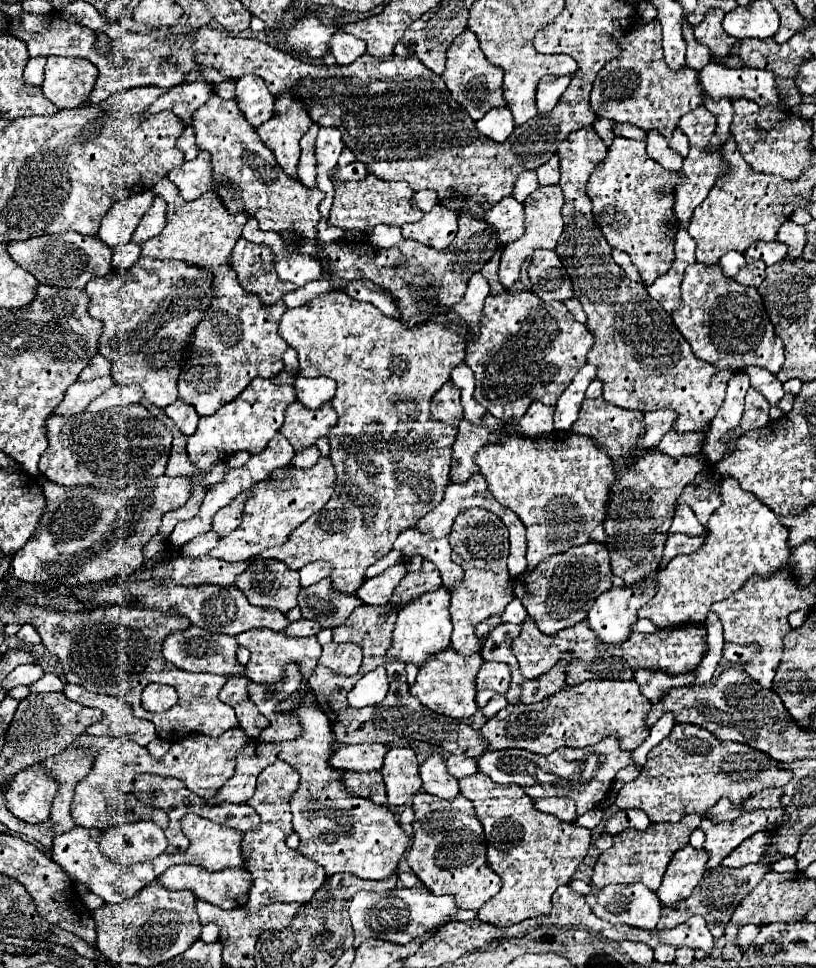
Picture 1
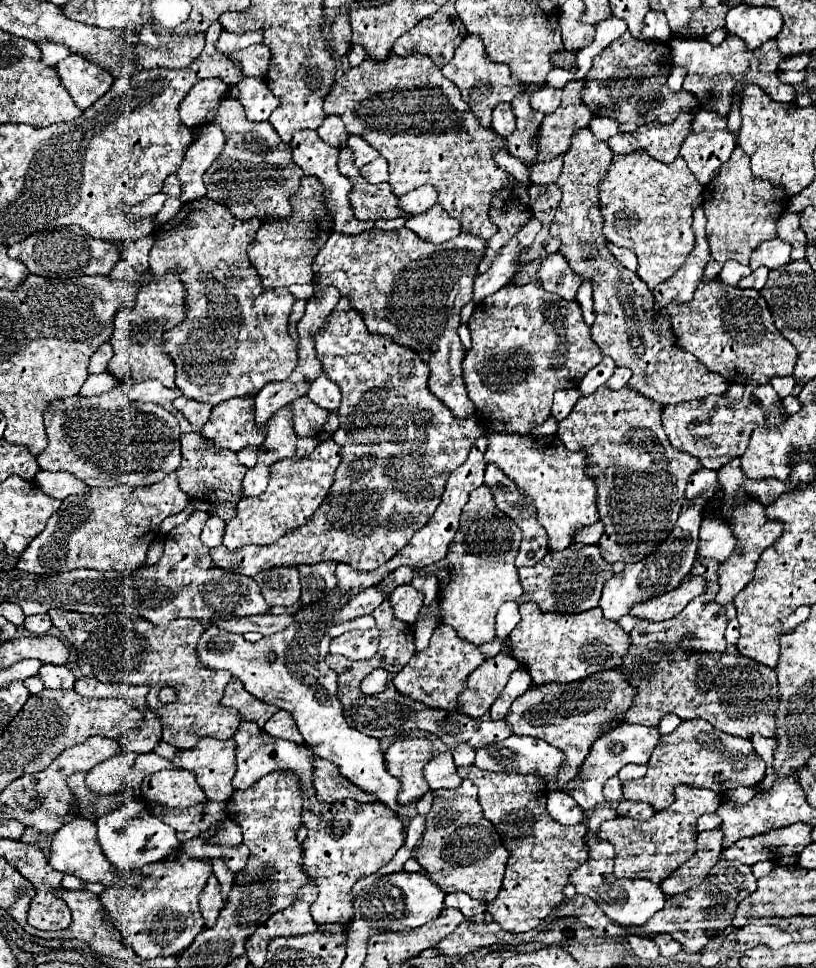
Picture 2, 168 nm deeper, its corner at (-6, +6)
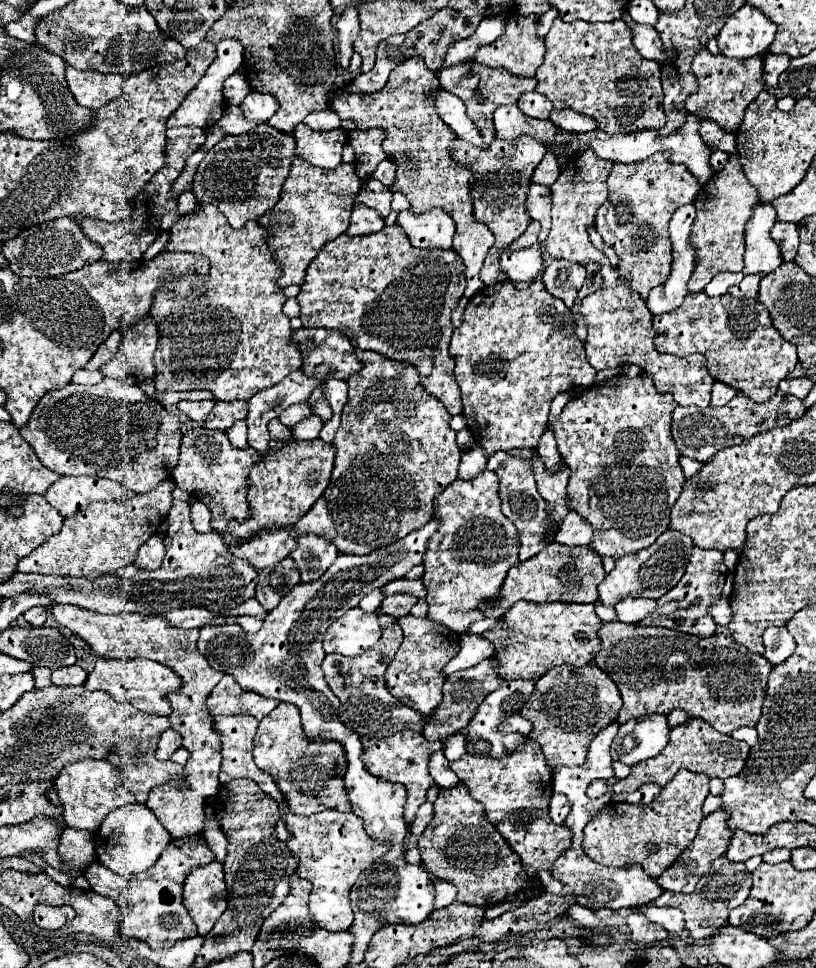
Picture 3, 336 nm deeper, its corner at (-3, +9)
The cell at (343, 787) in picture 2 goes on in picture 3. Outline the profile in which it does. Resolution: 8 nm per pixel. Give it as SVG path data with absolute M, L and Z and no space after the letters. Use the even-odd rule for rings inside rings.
M281 702L269 716L259 722L253 740L253 760L263 772L273 776L287 800L289 812L311 816L323 810L351 810L343 784L343 776L347 772L345 750L339 746L339 742L333 740L311 740L303 732L299 708L293 704Z

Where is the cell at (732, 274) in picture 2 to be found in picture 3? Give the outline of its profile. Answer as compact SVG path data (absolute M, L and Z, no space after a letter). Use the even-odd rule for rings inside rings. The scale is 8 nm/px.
M719 272L717 276L713 276L703 292L707 296L723 296L731 286L739 284L739 280L743 280L743 272Z

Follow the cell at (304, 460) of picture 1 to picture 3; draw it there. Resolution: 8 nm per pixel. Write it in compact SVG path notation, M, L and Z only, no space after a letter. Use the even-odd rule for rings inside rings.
M274 418L269 422L269 433L271 438L281 440L287 445L293 442L291 430L281 424L278 418Z

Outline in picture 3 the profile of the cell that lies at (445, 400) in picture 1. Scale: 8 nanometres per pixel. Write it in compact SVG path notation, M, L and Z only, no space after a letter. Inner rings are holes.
M397 224L385 226L373 236L341 234L325 244L307 266L297 296L303 326L337 328L359 350L373 350L415 366L425 392L443 402L451 416L461 414L463 404L453 376L449 340L451 312L465 290L463 268L455 250L413 248Z

